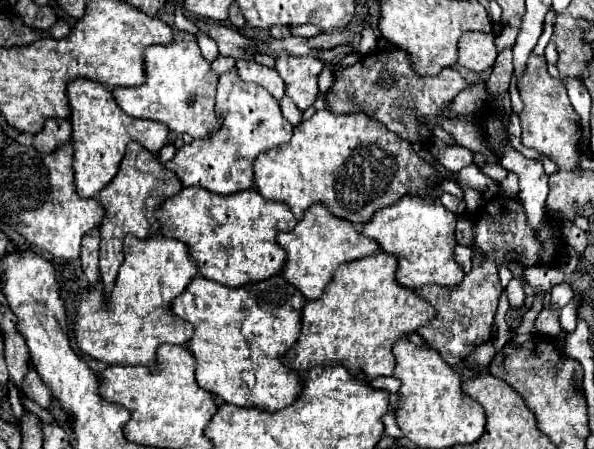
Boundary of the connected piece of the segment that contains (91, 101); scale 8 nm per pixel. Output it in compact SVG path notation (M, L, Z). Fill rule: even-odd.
M77 78L67 86L67 98L71 104L71 128L73 128L73 148L75 148L75 186L77 194L81 198L95 198L101 188L105 188L125 154L125 148L129 142L139 142L143 144L149 152L159 154L159 150L167 144L169 128L165 124L159 124L155 120L141 120L125 114L115 98L113 92L95 80L85 80Z

